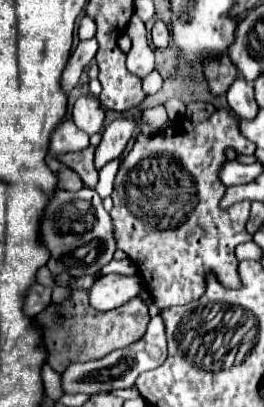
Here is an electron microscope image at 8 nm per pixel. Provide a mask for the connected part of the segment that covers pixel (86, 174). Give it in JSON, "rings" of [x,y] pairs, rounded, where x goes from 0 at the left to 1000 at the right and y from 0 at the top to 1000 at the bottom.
{"rings":[[[360,361],[292,371],[292,376],[246,376],[223,386],[223,396],[254,410],[269,410],[330,459],[360,459],[375,445],[375,425],[360,415]]]}

